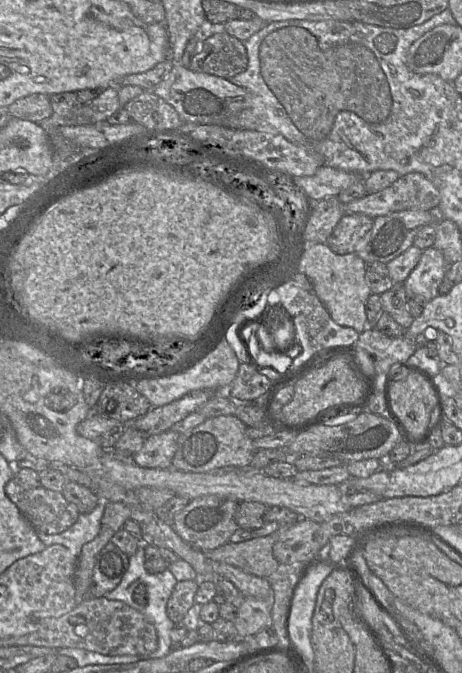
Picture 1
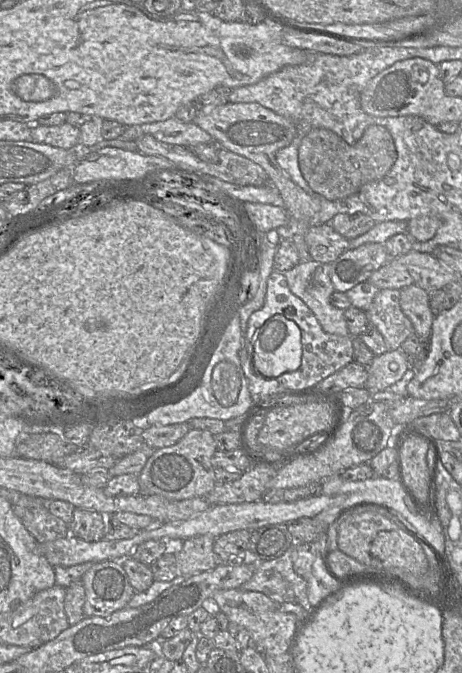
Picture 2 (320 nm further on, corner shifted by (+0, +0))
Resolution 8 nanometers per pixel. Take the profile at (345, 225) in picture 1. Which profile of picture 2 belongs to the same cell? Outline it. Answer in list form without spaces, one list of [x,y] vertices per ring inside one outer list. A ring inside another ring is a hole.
[[[328,224],[312,226],[305,235],[305,241],[312,260],[330,264],[348,250],[350,240],[337,233]]]

